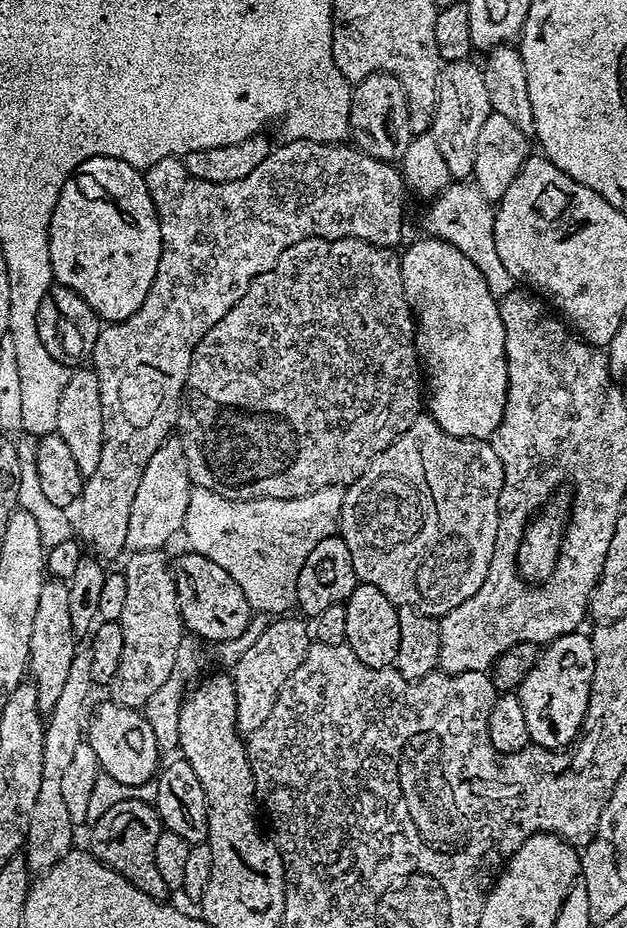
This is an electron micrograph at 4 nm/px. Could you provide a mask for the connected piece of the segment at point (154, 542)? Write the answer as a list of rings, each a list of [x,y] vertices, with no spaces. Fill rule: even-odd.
[[[169,438],[163,446],[154,450],[142,482],[138,482],[138,494],[134,494],[134,506],[130,506],[130,526],[126,530],[125,549],[133,552],[155,552],[163,549],[167,540],[172,540],[184,527],[186,505],[194,485],[188,479],[188,467],[179,439]]]

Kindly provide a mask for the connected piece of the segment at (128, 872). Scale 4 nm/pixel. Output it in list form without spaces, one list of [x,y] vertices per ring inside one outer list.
[[[123,800],[110,806],[102,818],[91,821],[92,833],[88,836],[87,851],[97,860],[102,861],[110,870],[122,874],[126,882],[138,886],[142,894],[150,894],[150,898],[167,901],[170,890],[166,882],[162,882],[162,874],[158,874],[158,865],[154,859],[154,846],[158,846],[158,838],[162,831],[160,816],[148,800]]]

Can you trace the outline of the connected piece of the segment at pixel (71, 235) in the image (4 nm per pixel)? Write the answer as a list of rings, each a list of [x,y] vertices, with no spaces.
[[[95,156],[82,162],[62,186],[54,214],[48,227],[50,234],[50,266],[55,283],[74,290],[99,314],[101,321],[128,320],[146,302],[154,274],[158,274],[158,258],[162,254],[162,234],[144,172],[118,158]]]

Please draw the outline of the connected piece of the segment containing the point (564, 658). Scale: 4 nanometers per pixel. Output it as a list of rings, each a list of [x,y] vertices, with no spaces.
[[[577,630],[543,645],[530,674],[526,674],[518,689],[522,714],[526,714],[528,738],[537,748],[564,750],[581,735],[596,665],[591,639],[582,633]]]

